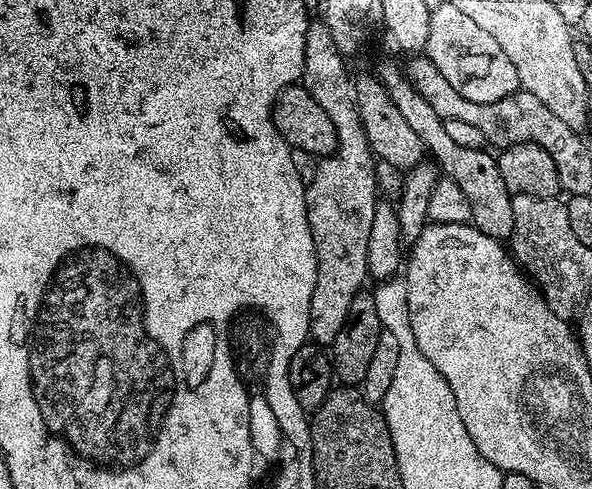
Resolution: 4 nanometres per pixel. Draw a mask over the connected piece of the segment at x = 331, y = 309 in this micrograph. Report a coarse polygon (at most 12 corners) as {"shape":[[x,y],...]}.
{"shape":[[306,29],[300,82],[331,117],[305,188],[309,339],[332,344],[370,278],[375,156],[346,56]]}

